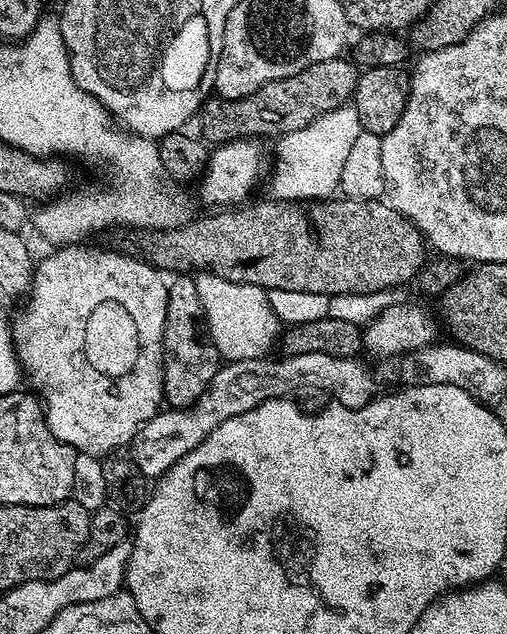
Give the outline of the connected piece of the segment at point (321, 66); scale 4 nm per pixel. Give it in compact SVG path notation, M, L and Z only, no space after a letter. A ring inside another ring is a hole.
M338 57L319 61L315 65L304 67L291 77L265 83L258 91L252 91L241 99L210 98L199 112L200 138L209 145L220 145L240 139L265 141L268 135L282 137L295 133L296 130L310 125L321 114L346 106L353 98L353 90L359 76L356 62L346 59Z

